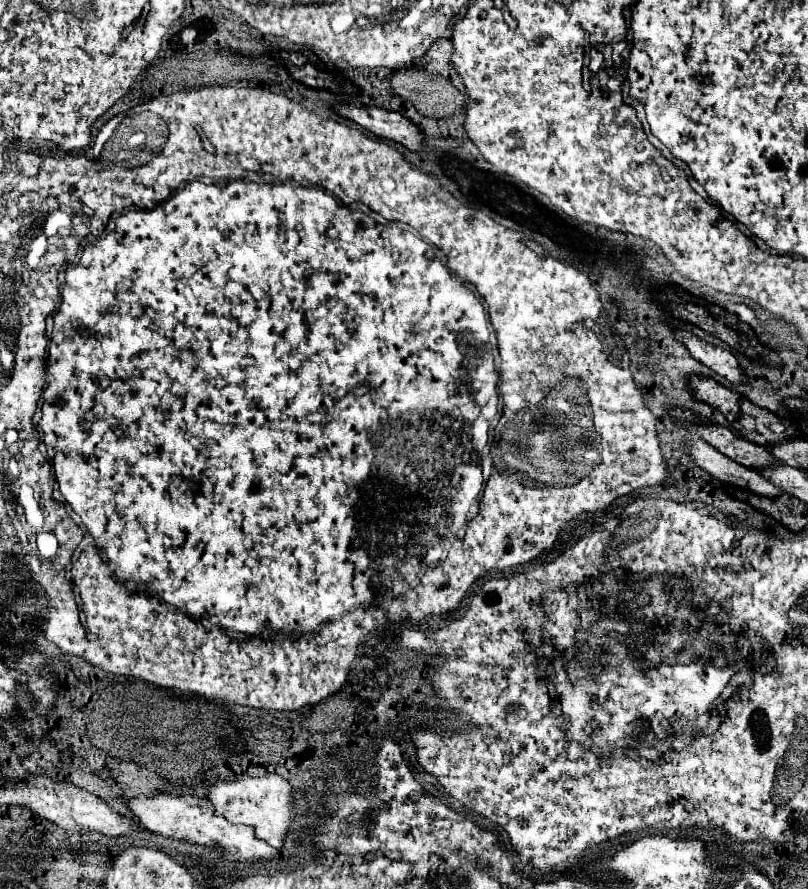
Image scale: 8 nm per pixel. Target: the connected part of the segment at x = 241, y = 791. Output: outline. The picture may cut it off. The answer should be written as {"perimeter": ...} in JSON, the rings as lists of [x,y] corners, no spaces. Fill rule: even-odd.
{"perimeter":[[[270,774],[262,778],[244,778],[236,782],[216,782],[210,788],[208,800],[216,806],[216,814],[224,816],[232,824],[244,824],[254,828],[256,838],[268,842],[274,848],[282,848],[290,824],[292,824],[292,810],[294,810],[294,794],[288,780],[282,776]]]}

